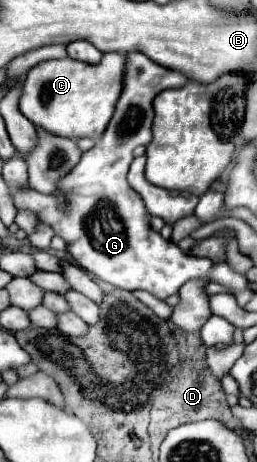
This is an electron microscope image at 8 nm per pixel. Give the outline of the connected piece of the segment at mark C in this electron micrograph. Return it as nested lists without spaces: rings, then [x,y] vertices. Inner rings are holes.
[[[106,52],[98,64],[72,58],[46,60],[28,70],[22,82],[20,112],[36,126],[66,138],[100,138],[122,94],[126,54]]]

